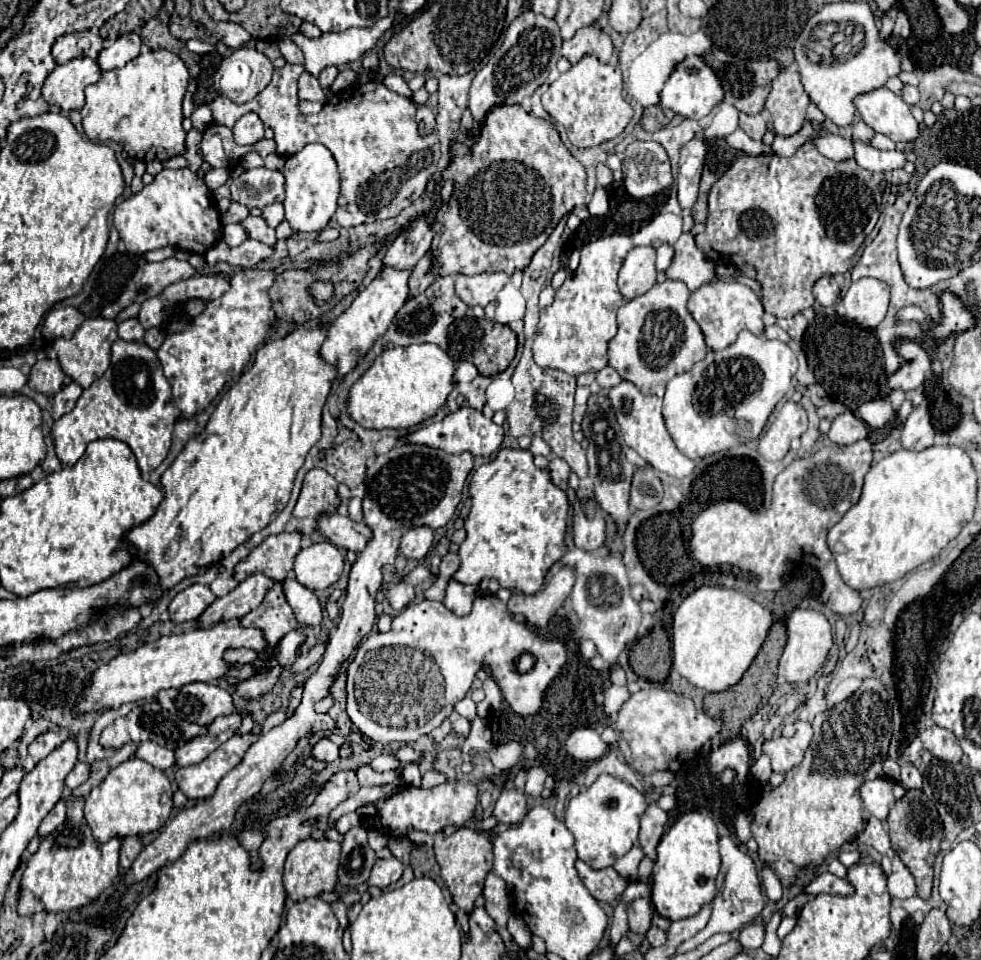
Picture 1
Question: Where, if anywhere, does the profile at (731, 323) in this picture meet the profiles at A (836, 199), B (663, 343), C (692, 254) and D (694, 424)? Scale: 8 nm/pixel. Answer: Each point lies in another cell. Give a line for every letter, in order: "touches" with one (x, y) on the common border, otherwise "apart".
A: touches (761, 302)
B: touches (694, 317)
C: touches (704, 283)
D: touches (738, 335)

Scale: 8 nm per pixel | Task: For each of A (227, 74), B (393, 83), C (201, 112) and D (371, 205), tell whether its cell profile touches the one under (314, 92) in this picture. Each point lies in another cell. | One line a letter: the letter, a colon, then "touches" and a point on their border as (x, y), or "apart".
A: apart
B: apart
C: apart
D: touches (297, 83)

